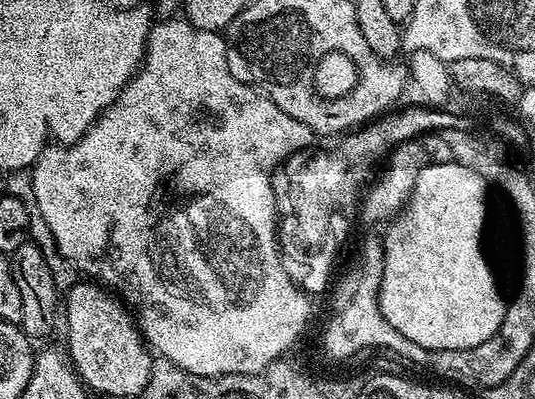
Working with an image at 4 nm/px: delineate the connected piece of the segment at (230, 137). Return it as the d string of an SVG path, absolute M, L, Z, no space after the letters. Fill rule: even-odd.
M178 16L158 20L150 27L146 57L141 66L111 106L103 114L99 114L97 120L88 127L84 137L69 144L47 145L34 162L31 182L35 202L52 230L58 252L75 266L79 275L109 288L120 296L123 303L128 304L138 329L142 331L143 339L161 357L205 378L219 374L256 374L263 363L287 353L293 347L290 345L301 336L302 329L306 326L306 317L312 314L312 308L304 301L307 291L289 278L285 261L274 251L274 243L271 241L278 224L277 214L273 211L275 208L271 206L275 184L268 184L268 192L258 190L260 186L244 186L244 180L240 180L238 184L238 172L242 170L244 162L266 162L266 154L268 164L276 163L283 155L287 158L293 156L300 150L300 144L303 144L300 140L304 136L302 132L305 127L303 122L296 124L295 118L288 116L288 112L284 112L261 90L255 90L232 76L226 63L226 40L219 31L196 28ZM264 194L268 194L268 206L260 206L262 200L254 200Z

